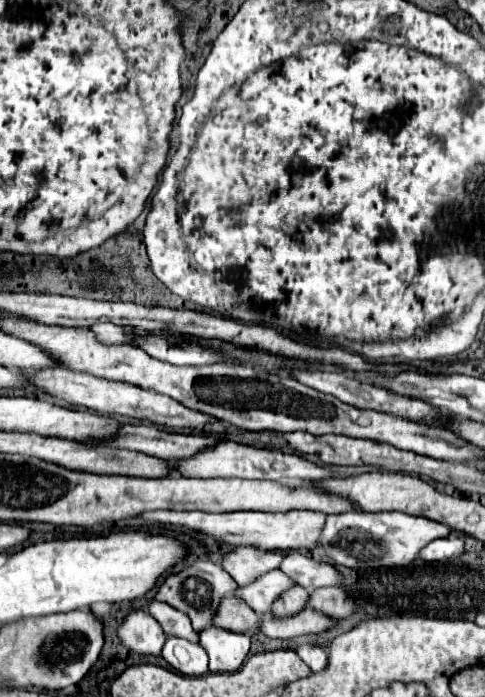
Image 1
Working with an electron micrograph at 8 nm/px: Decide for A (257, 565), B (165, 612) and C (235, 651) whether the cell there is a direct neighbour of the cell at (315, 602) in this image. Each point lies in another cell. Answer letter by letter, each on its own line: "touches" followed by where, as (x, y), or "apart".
A: apart
B: apart
C: apart

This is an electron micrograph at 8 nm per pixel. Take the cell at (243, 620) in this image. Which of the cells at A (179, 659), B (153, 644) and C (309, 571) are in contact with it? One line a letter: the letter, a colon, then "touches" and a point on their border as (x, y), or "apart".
A: apart
B: apart
C: apart

